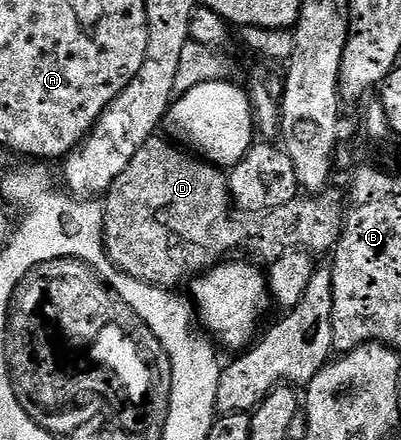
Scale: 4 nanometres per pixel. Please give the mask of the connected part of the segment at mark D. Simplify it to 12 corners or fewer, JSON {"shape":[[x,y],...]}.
{"shape":[[133,156],[102,202],[114,268],[174,290],[242,245],[330,254],[335,187],[243,219],[222,168]]}

